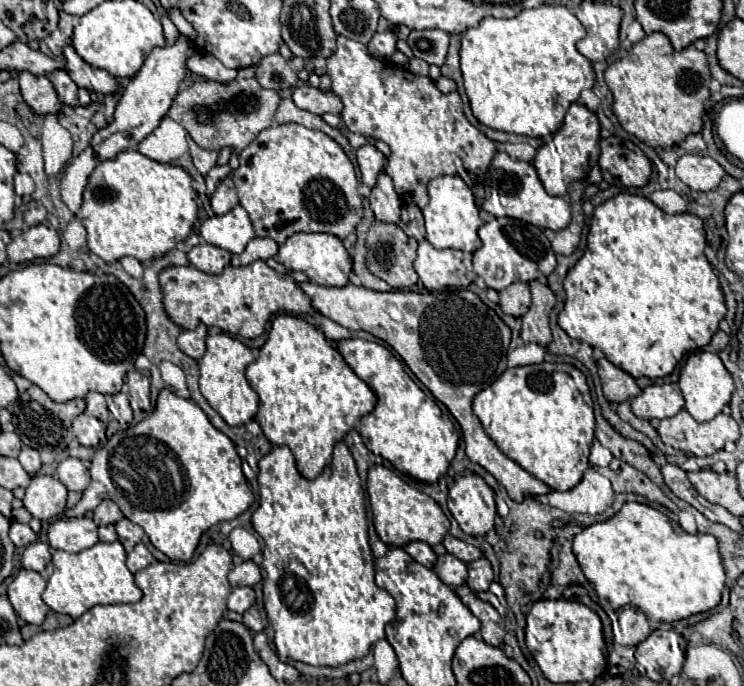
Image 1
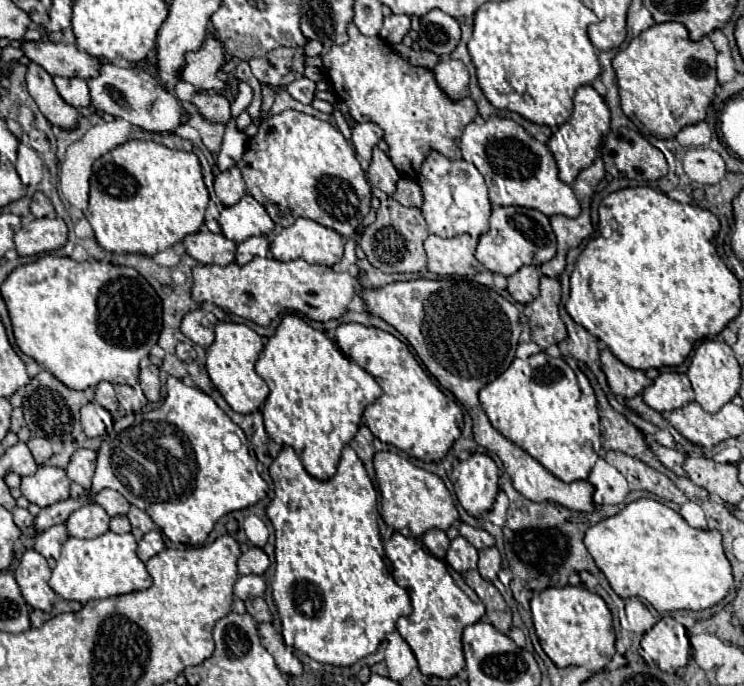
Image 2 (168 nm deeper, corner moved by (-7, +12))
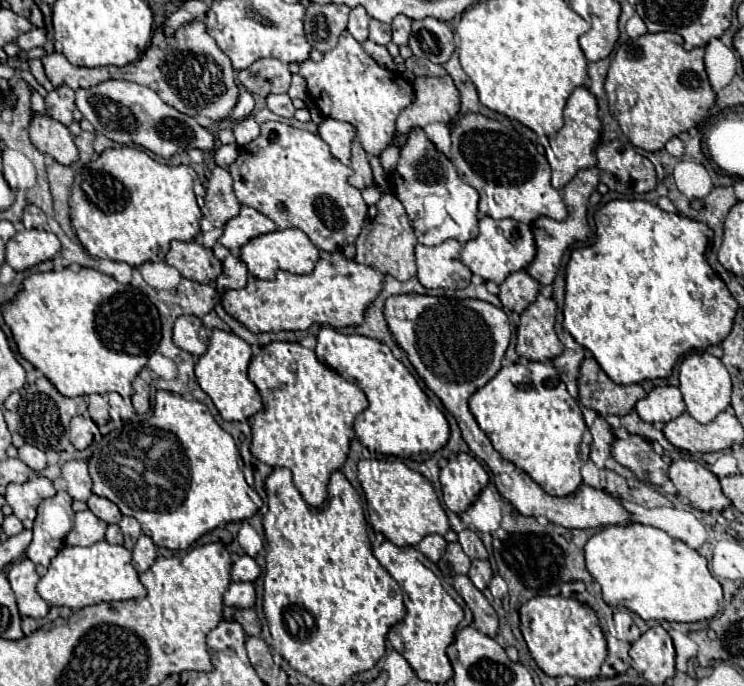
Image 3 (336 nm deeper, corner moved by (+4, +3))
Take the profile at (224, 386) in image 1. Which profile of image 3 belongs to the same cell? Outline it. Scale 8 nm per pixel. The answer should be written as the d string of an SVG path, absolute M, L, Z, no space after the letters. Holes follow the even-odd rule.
M214 329L208 343L208 351L196 363L196 379L202 391L210 395L222 419L226 421L248 421L252 415L256 415L262 409L260 393L246 375L250 357L252 357L250 345L244 339L240 339L234 333Z

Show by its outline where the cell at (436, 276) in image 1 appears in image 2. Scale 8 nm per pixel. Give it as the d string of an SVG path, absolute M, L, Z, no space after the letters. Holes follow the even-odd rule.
M431 234L425 240L425 252L429 258L429 272L437 276L473 276L485 270L485 266L475 258L477 240L469 234L441 238Z

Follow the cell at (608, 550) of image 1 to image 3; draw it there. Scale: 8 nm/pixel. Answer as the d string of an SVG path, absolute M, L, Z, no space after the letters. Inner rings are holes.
M608 525L588 539L584 559L610 607L626 607L644 621L704 621L718 613L722 585L708 571L706 557L666 531L642 525Z

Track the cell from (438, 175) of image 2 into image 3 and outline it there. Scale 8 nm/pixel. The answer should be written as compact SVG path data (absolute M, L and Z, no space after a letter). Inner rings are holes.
M422 129L408 133L408 141L400 151L400 161L392 173L394 195L404 205L414 227L418 243L440 245L446 239L456 239L466 245L478 237L478 193L464 183L448 157L436 151Z

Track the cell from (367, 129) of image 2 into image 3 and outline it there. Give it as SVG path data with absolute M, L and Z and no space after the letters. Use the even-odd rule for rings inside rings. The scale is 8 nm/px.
M326 119L320 125L318 135L328 143L328 147L336 159L340 159L344 165L350 165L350 145L356 139L356 129L350 123Z

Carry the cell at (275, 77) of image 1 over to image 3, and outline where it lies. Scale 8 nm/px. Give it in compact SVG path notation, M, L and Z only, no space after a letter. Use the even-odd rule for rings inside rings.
M258 59L236 73L236 81L260 97L286 93L290 89L290 79L292 73L288 71L288 63L280 59Z

